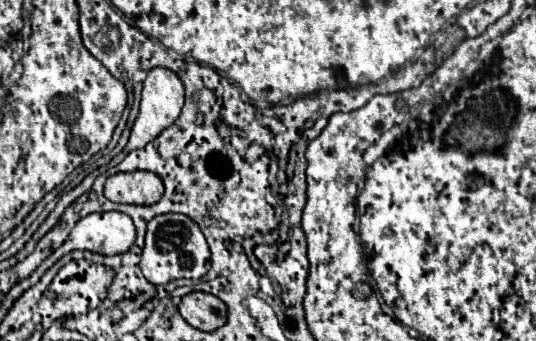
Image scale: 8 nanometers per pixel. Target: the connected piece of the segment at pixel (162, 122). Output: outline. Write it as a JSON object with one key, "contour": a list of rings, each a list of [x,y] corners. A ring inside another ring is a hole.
{"contour":[[[154,68],[154,70],[150,70],[148,76],[146,76],[146,80],[144,80],[144,88],[142,88],[140,112],[138,112],[138,118],[136,118],[136,122],[132,126],[130,140],[128,140],[126,148],[122,150],[122,158],[128,152],[146,146],[162,130],[166,130],[168,126],[172,126],[174,120],[178,118],[180,110],[182,110],[182,104],[184,104],[184,84],[182,84],[182,80],[172,70],[166,70],[166,68]]]}

